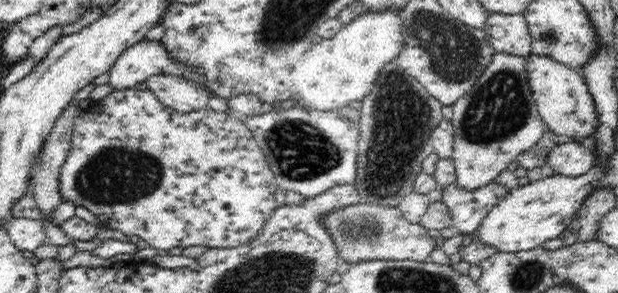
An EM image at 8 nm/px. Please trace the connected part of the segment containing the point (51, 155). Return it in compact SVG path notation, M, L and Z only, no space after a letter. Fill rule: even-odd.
M69 105L56 121L50 137L44 141L43 153L39 155L39 163L31 179L31 190L43 216L62 202L59 174L70 151L74 121L81 113L79 105Z

